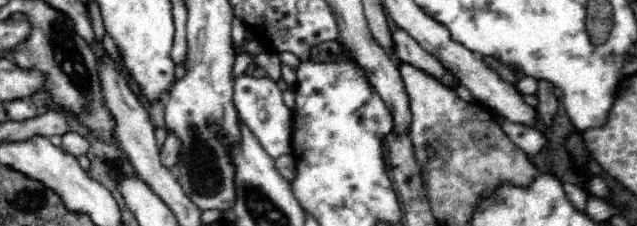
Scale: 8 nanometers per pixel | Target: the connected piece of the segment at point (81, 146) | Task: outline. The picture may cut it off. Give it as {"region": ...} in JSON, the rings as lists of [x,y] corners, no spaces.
{"region":[[[65,133],[65,135],[63,135],[61,149],[63,149],[65,153],[71,153],[73,157],[79,157],[79,155],[85,155],[85,153],[87,153],[89,143],[87,143],[87,139],[81,137],[79,133]]]}

